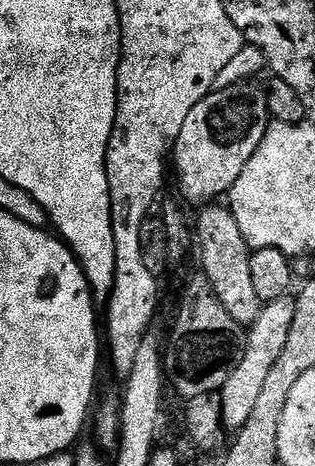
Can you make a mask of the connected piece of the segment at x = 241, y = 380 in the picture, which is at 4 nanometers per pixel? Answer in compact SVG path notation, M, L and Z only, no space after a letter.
M285 296L273 302L263 303L258 316L251 324L244 339L244 353L240 355L234 372L230 372L230 380L218 391L218 409L221 423L235 432L250 416L254 409L254 403L258 400L260 390L266 381L270 368L282 354L282 348L286 346L286 336L290 334L290 324L294 322L295 297Z

